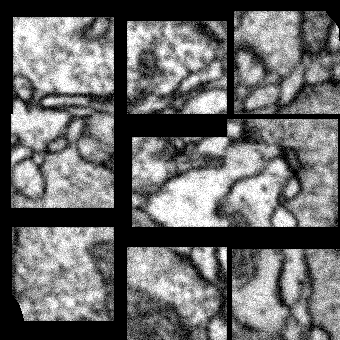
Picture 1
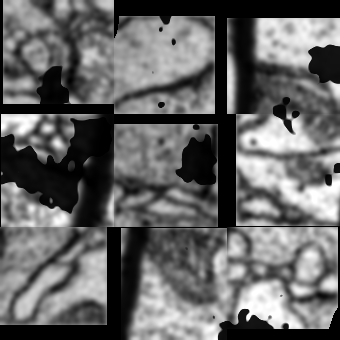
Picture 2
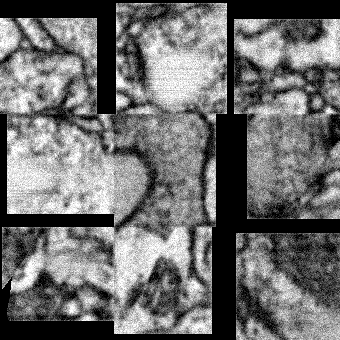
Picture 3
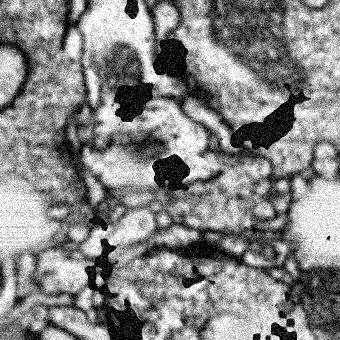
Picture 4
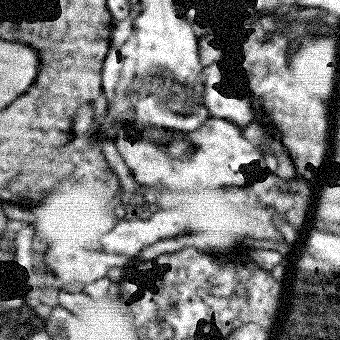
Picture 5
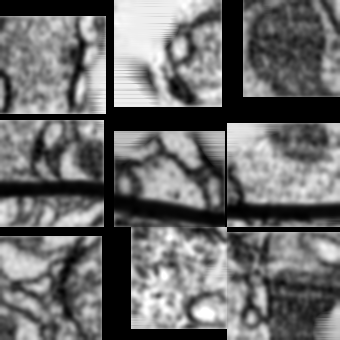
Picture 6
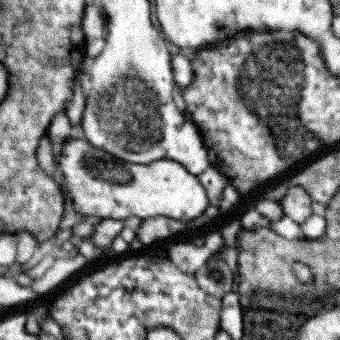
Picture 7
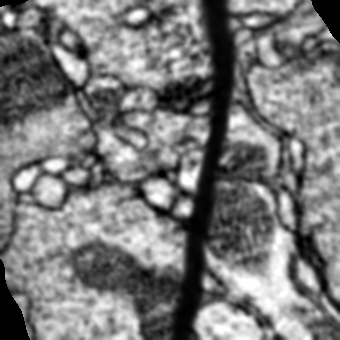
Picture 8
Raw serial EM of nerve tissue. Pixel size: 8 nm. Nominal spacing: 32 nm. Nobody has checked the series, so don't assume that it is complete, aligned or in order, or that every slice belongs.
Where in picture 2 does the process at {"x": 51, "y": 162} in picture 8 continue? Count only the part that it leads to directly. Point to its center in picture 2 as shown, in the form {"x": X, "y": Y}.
{"x": 296, "y": 290}

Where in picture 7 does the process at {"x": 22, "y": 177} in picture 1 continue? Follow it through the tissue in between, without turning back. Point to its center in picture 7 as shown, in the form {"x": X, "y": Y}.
{"x": 298, "y": 205}

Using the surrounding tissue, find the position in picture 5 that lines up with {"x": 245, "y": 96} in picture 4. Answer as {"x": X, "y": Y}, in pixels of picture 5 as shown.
{"x": 309, "y": 126}

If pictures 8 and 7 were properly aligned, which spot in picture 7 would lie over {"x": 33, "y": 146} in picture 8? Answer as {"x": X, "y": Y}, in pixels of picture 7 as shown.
{"x": 294, "y": 257}

